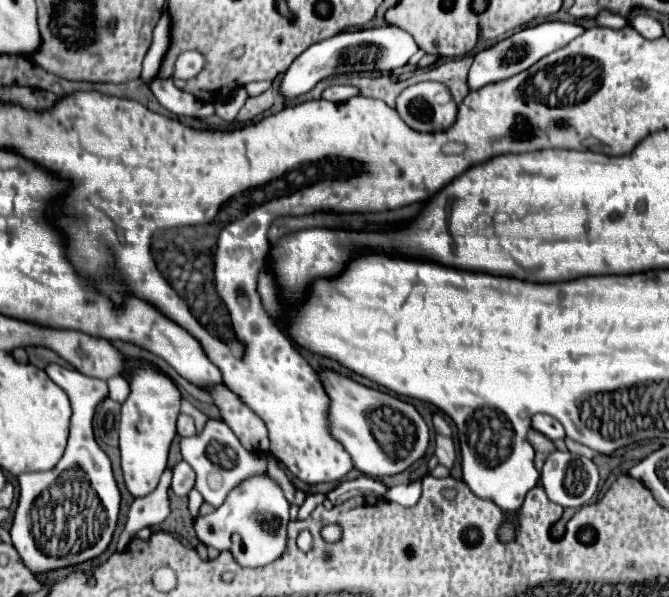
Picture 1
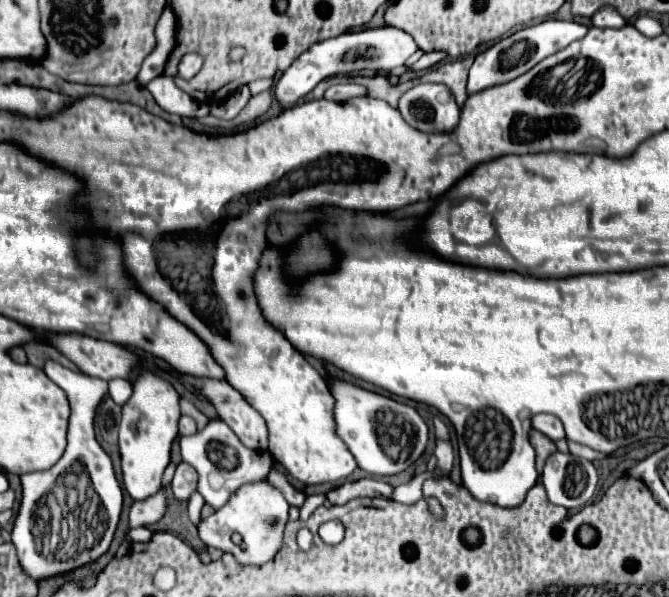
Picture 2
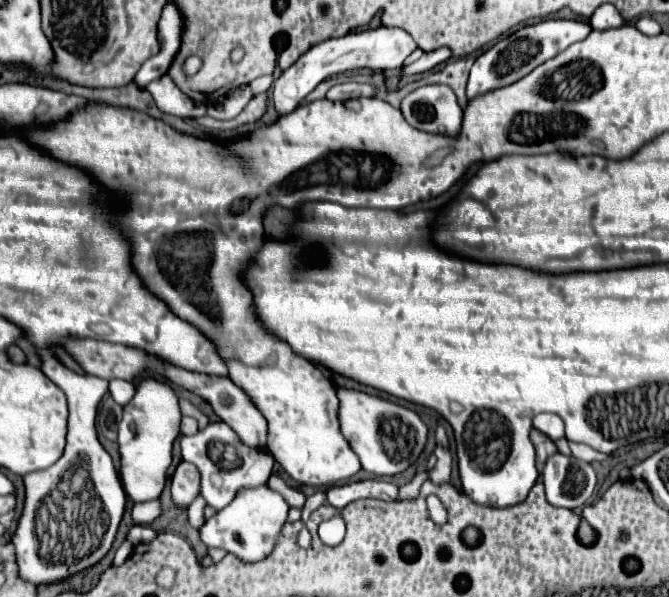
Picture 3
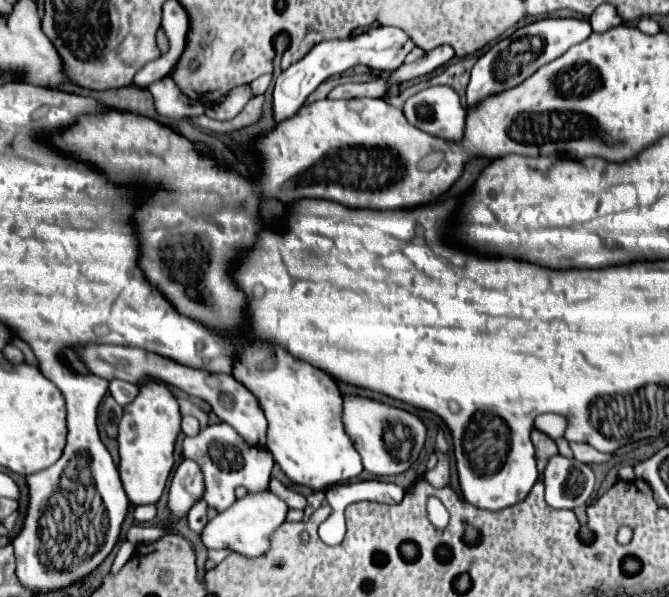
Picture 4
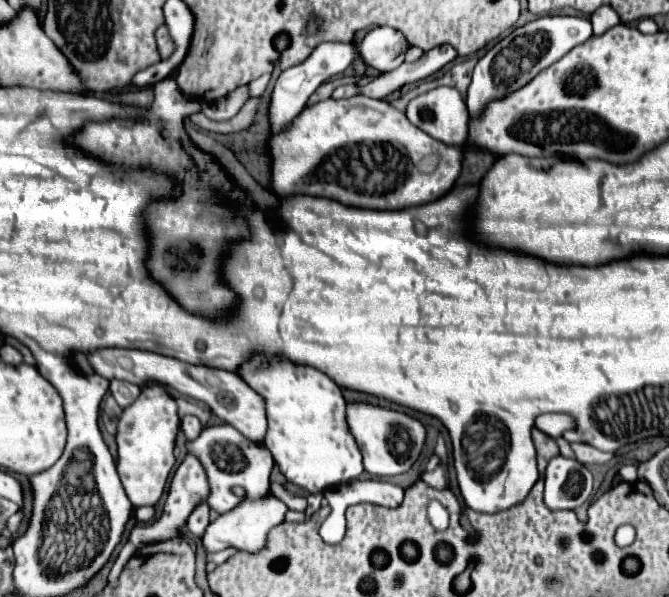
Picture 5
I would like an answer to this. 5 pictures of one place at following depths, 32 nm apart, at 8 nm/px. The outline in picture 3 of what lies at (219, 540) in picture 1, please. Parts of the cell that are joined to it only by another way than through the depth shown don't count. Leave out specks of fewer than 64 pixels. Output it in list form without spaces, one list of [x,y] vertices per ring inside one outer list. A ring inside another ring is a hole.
[[[268,486],[246,488],[224,510],[206,520],[200,528],[200,538],[208,548],[224,548],[246,562],[258,562],[272,552],[274,540],[284,526],[286,516],[288,504],[278,492],[272,492]]]

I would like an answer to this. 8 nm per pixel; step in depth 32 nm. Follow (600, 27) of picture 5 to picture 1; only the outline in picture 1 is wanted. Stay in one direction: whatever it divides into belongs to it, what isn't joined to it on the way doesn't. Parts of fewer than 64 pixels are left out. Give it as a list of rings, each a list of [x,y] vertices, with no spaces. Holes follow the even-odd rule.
[[[604,10],[604,12],[600,12],[600,14],[596,16],[596,24],[598,24],[598,26],[606,26],[606,28],[624,28],[628,22],[626,22],[626,18]]]

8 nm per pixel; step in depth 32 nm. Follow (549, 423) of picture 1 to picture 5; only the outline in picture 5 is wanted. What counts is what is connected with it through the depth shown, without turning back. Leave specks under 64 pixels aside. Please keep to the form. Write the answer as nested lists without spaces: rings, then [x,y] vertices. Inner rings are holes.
[[[542,414],[536,418],[536,428],[548,432],[552,438],[558,438],[562,432],[576,428],[576,422],[570,414]]]

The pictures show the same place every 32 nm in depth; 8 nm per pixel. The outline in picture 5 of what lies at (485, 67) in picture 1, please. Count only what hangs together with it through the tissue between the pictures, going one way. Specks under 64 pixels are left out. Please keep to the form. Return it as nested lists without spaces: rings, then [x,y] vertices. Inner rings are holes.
[[[542,16],[516,28],[478,60],[466,96],[470,118],[480,118],[484,114],[482,108],[486,108],[492,100],[500,100],[510,92],[516,92],[516,88],[524,88],[528,80],[534,80],[544,68],[550,68],[556,60],[566,56],[574,46],[584,44],[590,36],[592,24],[588,18],[580,16]]]

